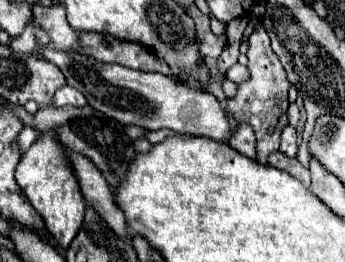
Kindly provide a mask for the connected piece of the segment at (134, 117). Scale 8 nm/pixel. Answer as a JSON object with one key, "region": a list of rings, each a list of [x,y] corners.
{"region":[[[35,28],[35,40],[37,40],[37,50],[35,50],[37,56],[57,64],[67,84],[83,92],[83,96],[95,110],[119,120],[125,126],[135,124],[145,130],[169,128],[185,136],[205,136],[221,142],[227,142],[233,132],[223,108],[219,106],[217,98],[209,92],[195,90],[185,84],[177,84],[163,74],[131,70],[131,68],[123,68],[121,64],[99,62],[79,52],[63,52],[57,48],[49,48],[51,38],[41,28]]]}

